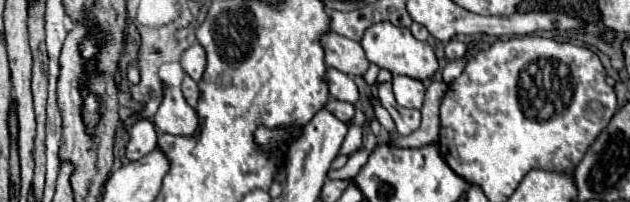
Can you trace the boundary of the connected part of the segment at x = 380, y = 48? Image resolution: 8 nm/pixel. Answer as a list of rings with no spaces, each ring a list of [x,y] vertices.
[[[379,22],[379,24],[373,24],[363,40],[361,40],[361,46],[369,58],[369,62],[377,64],[379,68],[385,68],[389,70],[393,76],[399,76],[399,74],[405,74],[409,78],[417,78],[421,82],[427,82],[433,78],[433,74],[437,72],[439,64],[437,64],[437,56],[433,52],[433,48],[427,44],[427,42],[419,42],[411,36],[411,32],[407,28],[399,28],[399,26],[393,26],[391,22]]]

